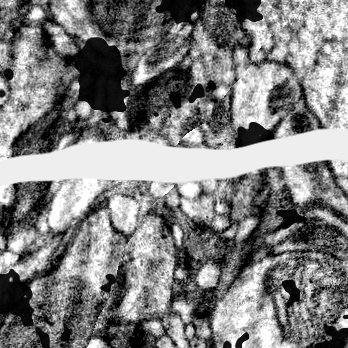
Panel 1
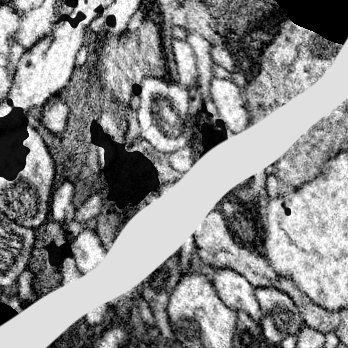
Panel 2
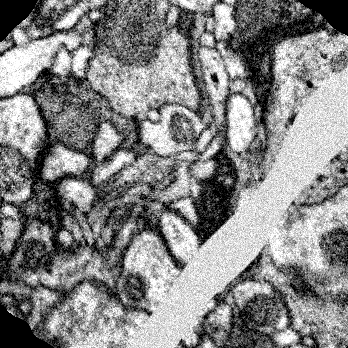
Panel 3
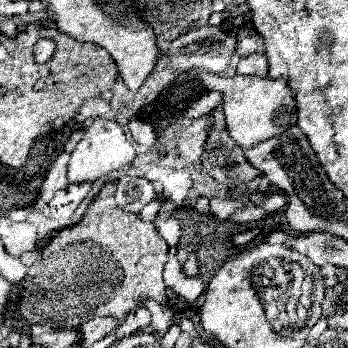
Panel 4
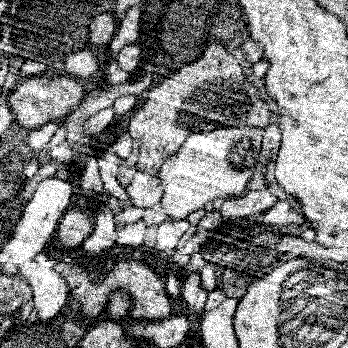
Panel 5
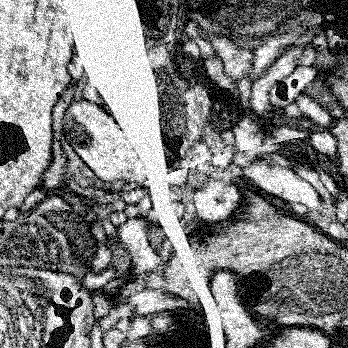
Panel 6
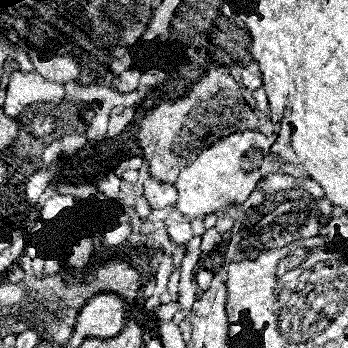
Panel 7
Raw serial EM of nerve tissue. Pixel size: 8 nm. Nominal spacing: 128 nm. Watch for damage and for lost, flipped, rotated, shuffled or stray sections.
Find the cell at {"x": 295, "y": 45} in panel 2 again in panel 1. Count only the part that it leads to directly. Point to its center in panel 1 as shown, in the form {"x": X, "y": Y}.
{"x": 38, "y": 78}

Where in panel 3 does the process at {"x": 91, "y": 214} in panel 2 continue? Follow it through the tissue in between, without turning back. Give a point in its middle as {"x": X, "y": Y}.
{"x": 121, "y": 157}

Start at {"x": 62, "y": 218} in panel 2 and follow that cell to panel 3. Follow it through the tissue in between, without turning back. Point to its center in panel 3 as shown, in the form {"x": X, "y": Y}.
{"x": 58, "y": 160}

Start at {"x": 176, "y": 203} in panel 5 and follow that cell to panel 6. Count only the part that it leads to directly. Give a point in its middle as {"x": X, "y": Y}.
{"x": 99, "y": 140}

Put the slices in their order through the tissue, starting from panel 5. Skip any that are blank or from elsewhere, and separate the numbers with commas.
5, 7, 6, 1, 4, 3, 2

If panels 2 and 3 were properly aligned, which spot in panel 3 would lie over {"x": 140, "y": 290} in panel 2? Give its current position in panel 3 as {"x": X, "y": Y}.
{"x": 93, "y": 250}

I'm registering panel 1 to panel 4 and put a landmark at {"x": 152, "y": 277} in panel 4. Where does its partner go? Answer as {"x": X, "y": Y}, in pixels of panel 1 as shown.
{"x": 164, "y": 285}

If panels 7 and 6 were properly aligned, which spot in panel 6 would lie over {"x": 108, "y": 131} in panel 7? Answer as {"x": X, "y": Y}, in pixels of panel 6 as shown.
{"x": 254, "y": 105}

